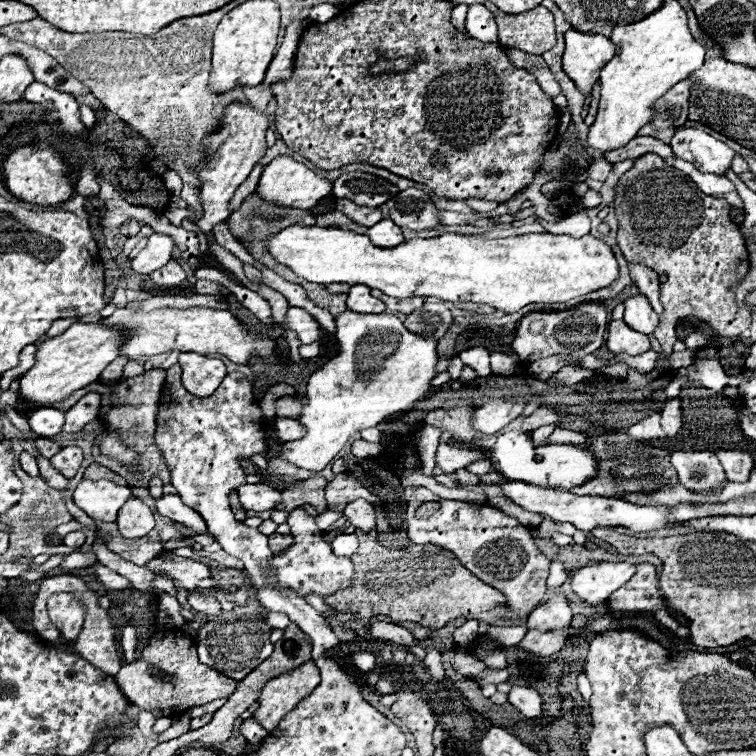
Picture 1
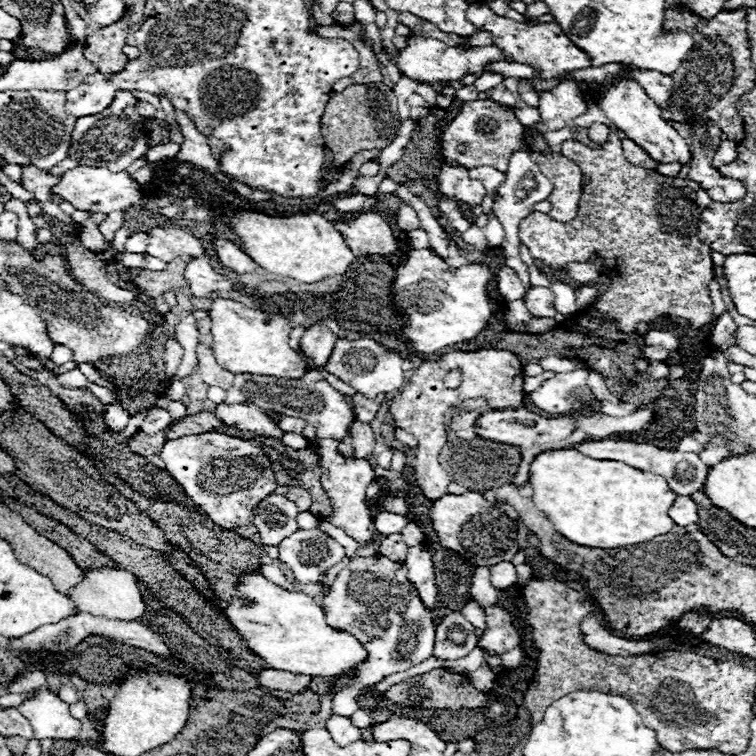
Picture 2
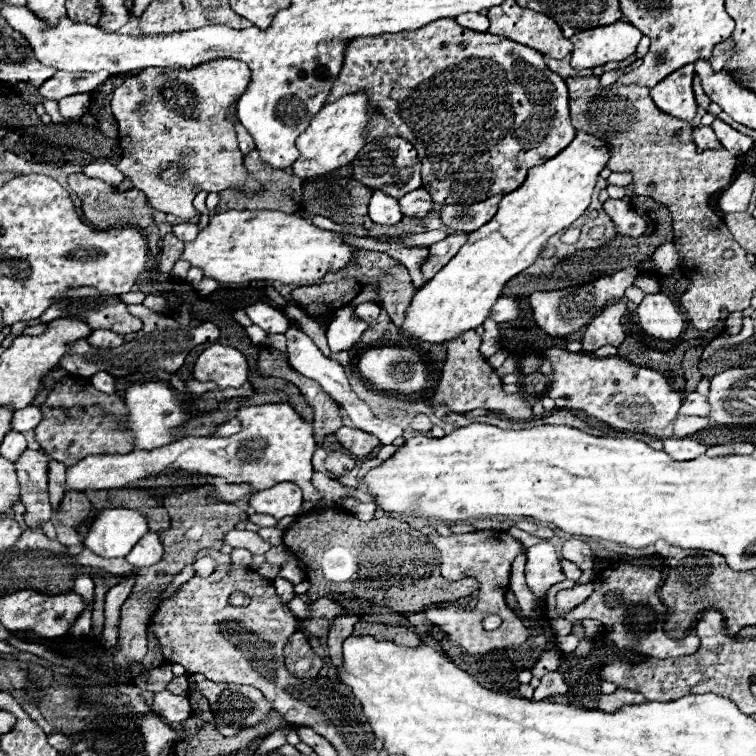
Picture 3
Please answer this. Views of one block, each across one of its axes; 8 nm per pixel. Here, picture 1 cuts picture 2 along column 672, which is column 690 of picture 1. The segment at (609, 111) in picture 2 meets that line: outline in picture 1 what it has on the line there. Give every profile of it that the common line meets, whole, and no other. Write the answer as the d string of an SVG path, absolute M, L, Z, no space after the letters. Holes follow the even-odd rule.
M678 128L670 142L676 156L692 162L704 174L724 176L736 152L698 128Z

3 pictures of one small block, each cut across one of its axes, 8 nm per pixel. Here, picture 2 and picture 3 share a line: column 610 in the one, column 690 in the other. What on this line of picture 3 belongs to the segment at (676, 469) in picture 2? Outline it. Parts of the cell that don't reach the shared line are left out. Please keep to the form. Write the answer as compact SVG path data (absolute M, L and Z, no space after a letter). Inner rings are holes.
M666 438L664 440L664 452L672 456L674 460L692 460L706 452L704 444L698 444L690 438Z

